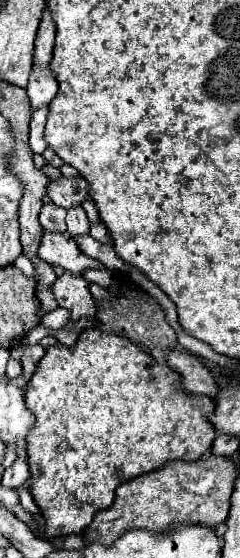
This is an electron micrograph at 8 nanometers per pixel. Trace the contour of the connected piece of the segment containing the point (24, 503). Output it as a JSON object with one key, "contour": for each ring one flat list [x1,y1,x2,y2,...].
{"contour":[[17,487,17,495,19,495,19,503,21,503,21,507,23,507,25,511,29,511,29,513,39,513,39,507,35,505,35,501,33,501,29,489]]}

